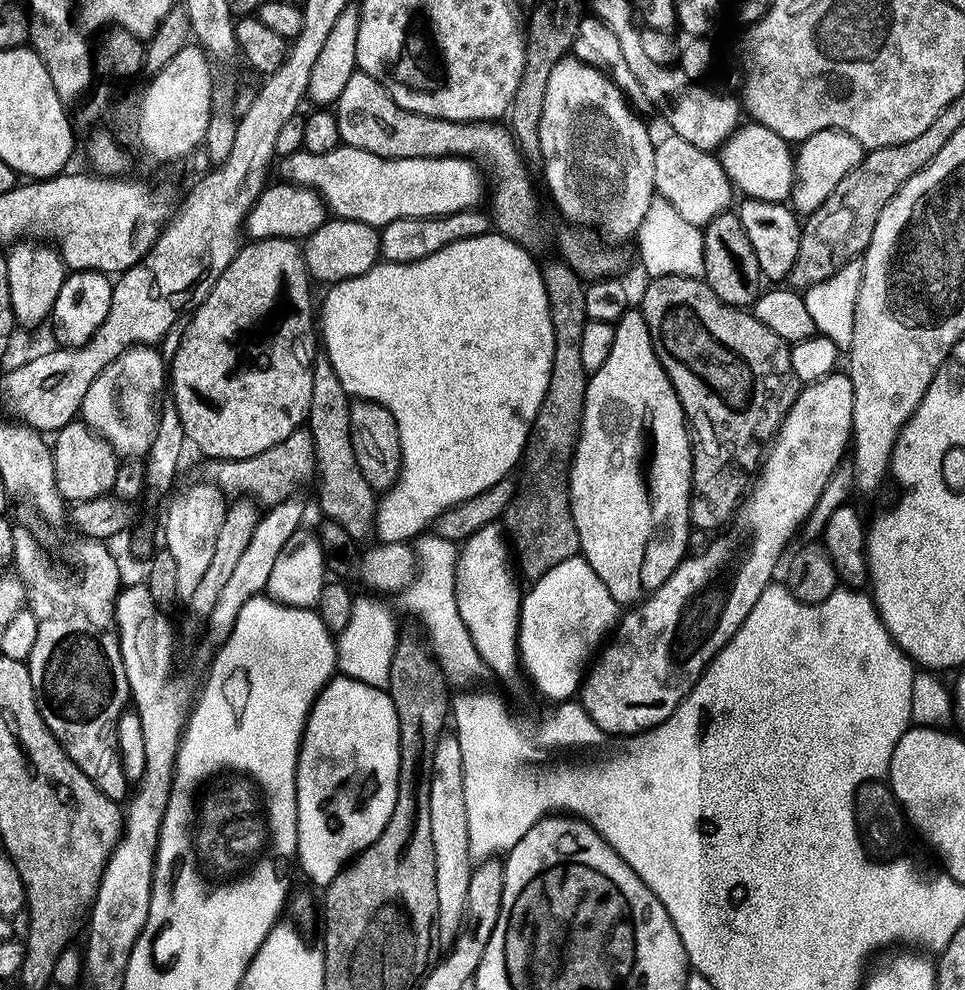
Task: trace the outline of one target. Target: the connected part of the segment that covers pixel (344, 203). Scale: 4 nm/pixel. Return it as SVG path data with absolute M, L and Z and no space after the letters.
M341 143L326 153L312 153L299 150L279 161L280 172L285 181L297 186L315 189L324 201L327 211L342 220L357 220L381 229L395 220L421 220L424 216L449 216L455 212L466 212L477 207L476 203L486 196L484 180L471 159L462 155L422 158L380 157L366 150Z

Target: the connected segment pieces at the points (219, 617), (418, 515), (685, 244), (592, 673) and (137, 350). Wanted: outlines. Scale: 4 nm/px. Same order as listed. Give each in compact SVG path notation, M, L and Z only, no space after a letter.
M285 498L279 504L271 505L259 517L250 542L247 543L246 550L243 551L242 558L239 559L238 566L234 569L234 574L223 587L222 594L218 595L217 605L214 606L214 610L207 620L207 635L212 635L216 642L224 641L232 633L232 627L244 603L265 591L270 570L273 569L274 562L277 561L278 554L282 551L282 546L286 545L286 540L292 534L302 528L300 519L304 516L304 504L302 501L294 499L296 498Z
M473 234L465 240L456 240L450 246L438 250L421 260L409 264L377 263L366 274L339 281L327 289L324 305L318 308L318 332L328 361L342 382L342 390L357 400L380 403L394 416L401 438L401 466L395 484L378 500L378 540L382 544L403 544L417 539L425 530L431 529L436 519L448 508L474 494L482 494L490 486L509 475L512 467L521 463L533 433L532 423L540 413L544 395L550 382L550 370L554 362L554 325L547 302L546 286L543 285L541 265L532 261L533 253L505 235Z
M655 198L650 202L646 216L642 218L641 226L634 233L634 241L640 247L640 260L644 263L644 268L649 273L649 277L657 276L699 276L704 274L704 233L701 229L696 228L690 222L686 222L686 218L682 218L682 214L678 214L678 210L674 210L674 206L670 206L670 202Z
M673 579L667 580L658 591L645 596L639 604L629 607L625 611L628 613L619 617L614 635L595 657L596 665L594 660L587 669L578 693L578 702L584 707L588 717L604 732L618 737L631 736L637 732L647 732L670 718L673 710L700 681L700 673L739 629L732 622L732 616L736 616L738 612L728 610L718 628L718 634L712 638L712 642L706 644L706 648L702 648L702 654L696 654L692 662L670 658L663 646L671 639L675 616L680 612L681 601L687 592L684 584L675 584Z
M137 346L118 354L118 358L110 361L94 382L90 382L80 403L79 419L101 436L117 457L143 458L150 450L158 415L156 399L166 388L166 360L156 351L152 346Z

